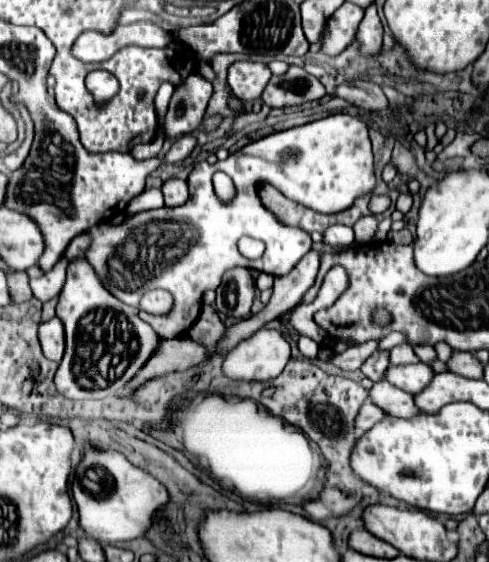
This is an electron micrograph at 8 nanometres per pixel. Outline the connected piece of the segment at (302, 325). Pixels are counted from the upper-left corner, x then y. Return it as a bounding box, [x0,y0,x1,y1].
[289,299,337,343]

